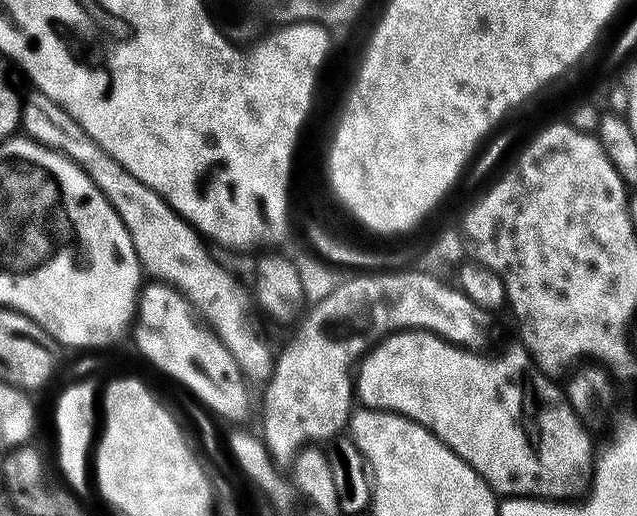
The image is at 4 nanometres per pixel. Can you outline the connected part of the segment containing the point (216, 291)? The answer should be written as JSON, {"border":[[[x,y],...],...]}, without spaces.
{"border":[[[94,140],[76,164],[95,182],[127,226],[142,269],[148,275],[150,272],[154,281],[169,284],[189,299],[189,303],[221,339],[223,346],[227,346],[227,350],[237,359],[242,373],[250,381],[268,381],[273,374],[275,352],[274,349],[269,349],[268,342],[261,337],[261,332],[257,329],[257,320],[253,317],[254,301],[247,288],[245,290],[209,253],[210,245],[199,231],[188,220],[178,215],[159,193],[139,182]]]}

